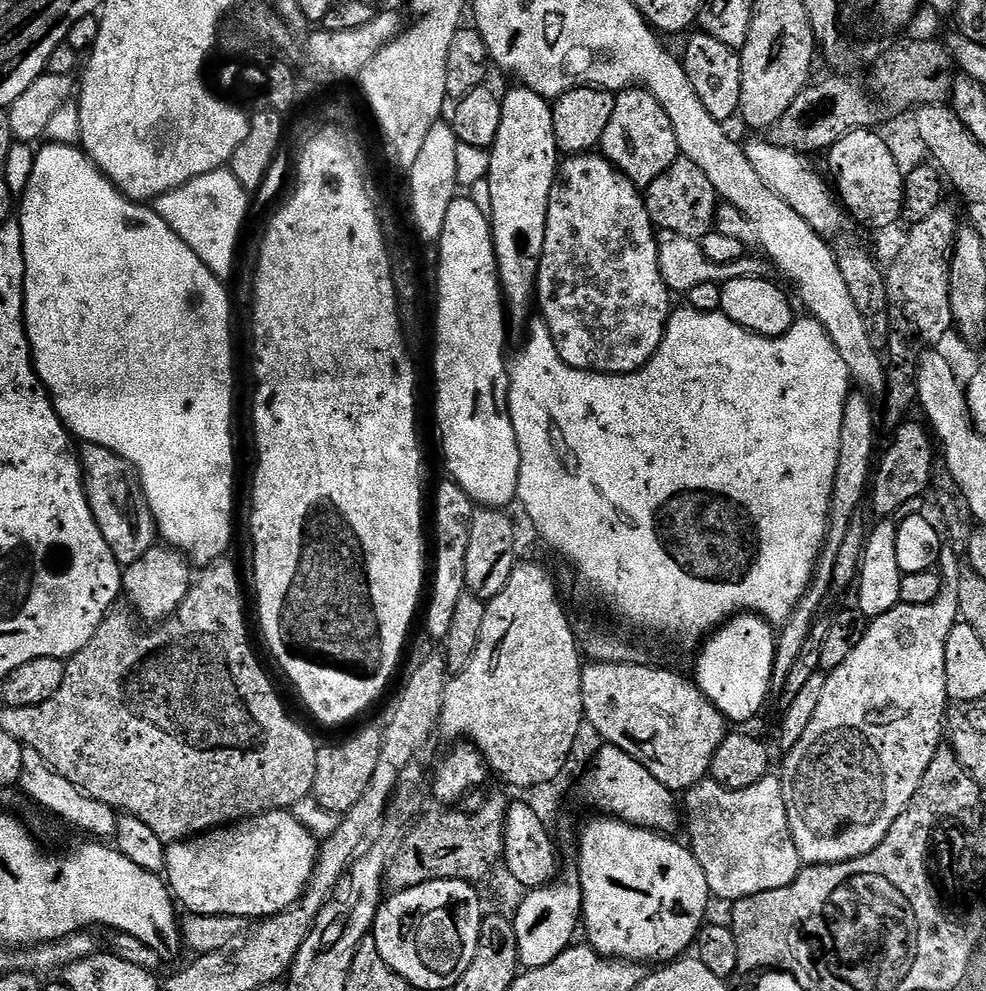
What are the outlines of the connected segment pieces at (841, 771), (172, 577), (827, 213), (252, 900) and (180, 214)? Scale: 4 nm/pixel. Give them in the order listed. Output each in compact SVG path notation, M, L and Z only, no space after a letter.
M954 586L941 587L938 598L934 598L932 604L910 606L899 603L888 613L873 619L862 642L858 642L858 647L850 653L850 658L846 658L842 666L827 673L826 690L822 702L818 702L816 719L806 726L806 732L802 734L802 738L798 738L796 745L787 749L785 756L788 757L784 760L784 769L779 769L778 772L782 782L782 794L786 798L786 814L790 818L792 837L805 865L837 864L870 854L870 850L874 850L884 841L890 826L894 826L894 822L907 810L910 798L914 798L914 794L920 789L922 778L946 736L946 713L950 707L946 690L946 638L950 638L950 630L957 624L959 615L958 590Z
M154 546L146 550L138 562L123 569L122 596L125 601L128 599L132 603L131 611L141 621L163 622L179 610L193 583L194 568L183 552L171 546Z
M764 138L745 143L743 150L746 158L750 158L750 166L754 166L758 178L762 178L762 182L766 182L766 186L770 186L770 190L774 190L774 194L778 194L778 198L786 202L786 206L791 206L797 214L802 214L802 218L810 222L810 226L818 235L832 238L843 226L844 220L846 221L845 209L838 203L826 180L824 185L823 178L804 161L807 159L801 153L793 152L790 148L774 146Z
M281 810L279 812L263 812L260 816L253 816L250 820L241 820L235 824L227 825L223 828L214 828L207 832L201 832L198 836L189 836L187 840L177 840L167 845L164 853L164 872L166 873L166 883L175 899L178 901L181 909L198 916L243 916L245 918L263 918L265 916L276 916L280 912L285 912L293 904L299 902L300 897L304 895L308 888L310 878L316 869L316 858L320 855L320 844L317 836L298 818L294 818L291 811Z
M231 167L216 168L210 174L202 174L181 188L162 194L154 202L156 212L202 258L206 267L221 282L228 282L232 276L232 267L236 264L236 247L240 244L240 231L244 228L244 219L248 216L250 193L234 178Z

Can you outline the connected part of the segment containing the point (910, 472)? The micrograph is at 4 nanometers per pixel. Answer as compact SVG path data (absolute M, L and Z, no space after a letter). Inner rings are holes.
M905 422L891 433L892 441L885 448L883 445L882 451L875 461L870 481L870 504L872 500L872 508L877 512L877 517L892 518L895 511L898 510L898 506L905 505L912 498L923 497L926 493L925 491L929 491L934 475L934 467L932 468L932 444L934 448L934 440L929 429L923 423L920 423L921 425L912 423Z

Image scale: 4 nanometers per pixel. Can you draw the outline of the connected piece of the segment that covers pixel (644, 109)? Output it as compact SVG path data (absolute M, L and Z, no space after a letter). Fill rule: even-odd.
M639 86L626 88L616 96L614 114L610 114L610 122L606 125L598 148L617 170L624 172L626 178L630 178L630 182L634 182L636 187L641 190L647 190L650 182L654 182L654 178L658 178L658 174L670 170L670 166L674 166L674 162L681 159L678 134L674 134L670 114L666 114L662 102L658 102L658 98L654 98L654 94L650 94L645 88Z

